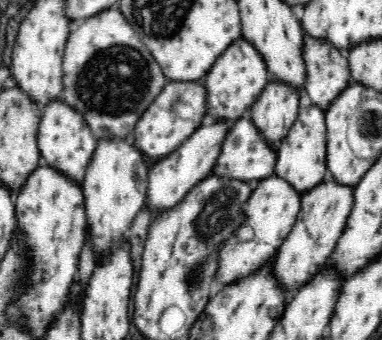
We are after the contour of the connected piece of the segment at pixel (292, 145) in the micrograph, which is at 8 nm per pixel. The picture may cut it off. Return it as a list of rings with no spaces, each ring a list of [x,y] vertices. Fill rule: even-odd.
[[[308,102],[299,108],[299,114],[293,128],[290,129],[285,139],[274,149],[275,163],[273,175],[286,181],[292,191],[302,197],[305,193],[312,192],[322,182],[328,179],[325,164],[327,144],[327,127],[325,113],[310,105]]]

